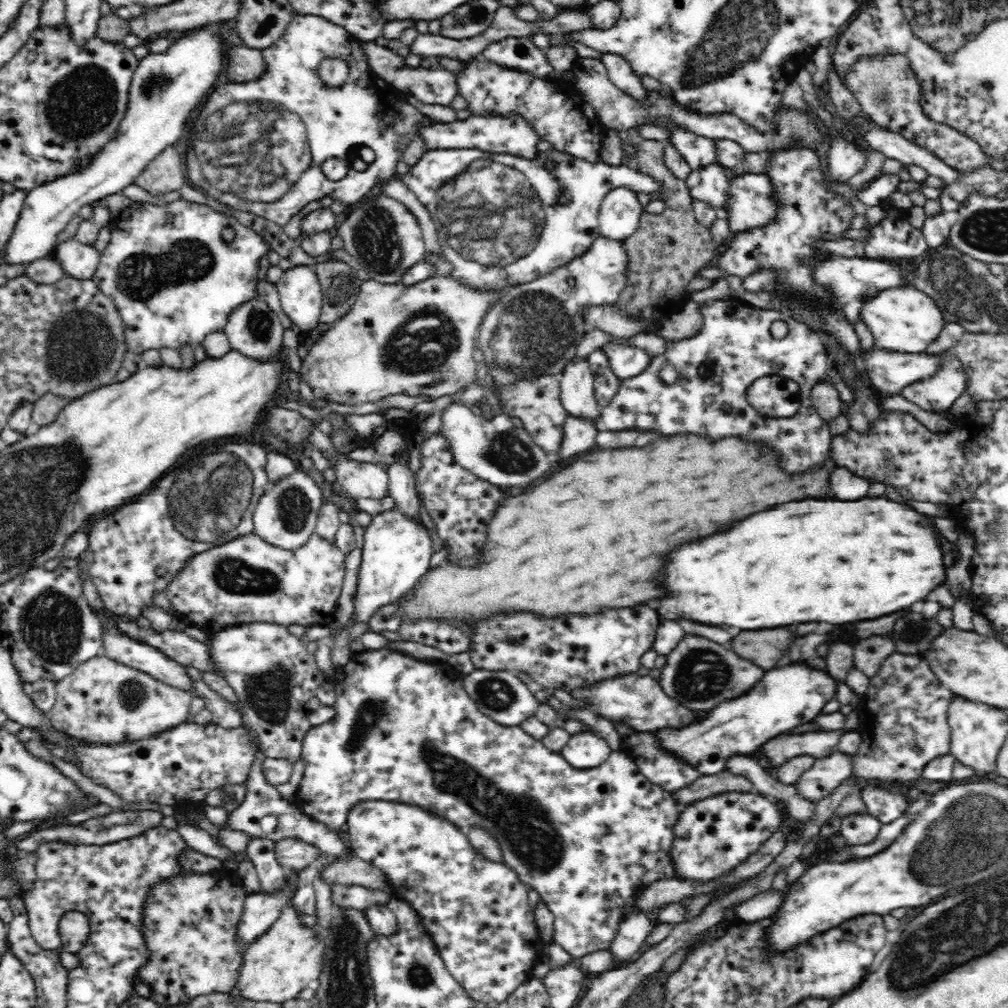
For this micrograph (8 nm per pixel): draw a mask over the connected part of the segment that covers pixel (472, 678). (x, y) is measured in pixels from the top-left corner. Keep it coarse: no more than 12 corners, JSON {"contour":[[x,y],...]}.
{"contour":[[474,669],[463,685],[482,713],[506,726],[540,701],[512,671]]}

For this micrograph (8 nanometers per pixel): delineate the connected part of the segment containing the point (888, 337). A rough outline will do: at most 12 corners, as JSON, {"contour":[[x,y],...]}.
{"contour":[[908,284],[862,303],[875,347],[924,353],[946,324]]}

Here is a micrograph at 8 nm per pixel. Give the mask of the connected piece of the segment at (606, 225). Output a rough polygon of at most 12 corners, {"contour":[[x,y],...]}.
{"contour":[[609,190],[600,205],[600,234],[626,240],[643,212],[634,190]]}

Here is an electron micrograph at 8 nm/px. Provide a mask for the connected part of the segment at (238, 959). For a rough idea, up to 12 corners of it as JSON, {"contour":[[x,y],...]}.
{"contour":[[238,874],[149,888],[137,970],[169,1006],[237,986]]}

